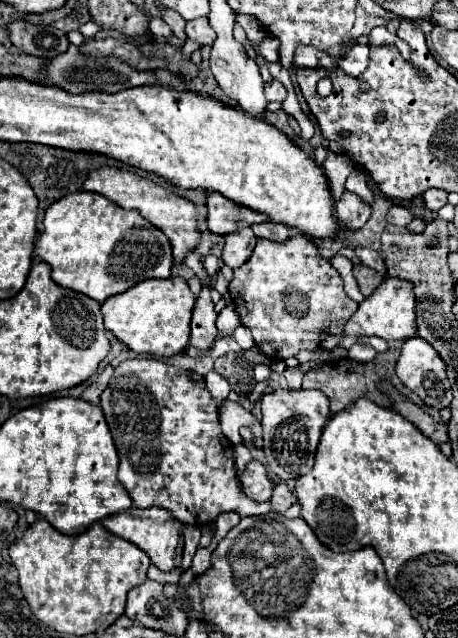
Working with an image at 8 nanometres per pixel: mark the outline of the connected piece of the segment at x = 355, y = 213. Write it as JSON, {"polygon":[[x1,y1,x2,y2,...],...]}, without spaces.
{"polygon":[[346,190,342,194,342,200,336,204,334,216,342,228,360,230,370,218,370,206,364,204,356,194]]}

